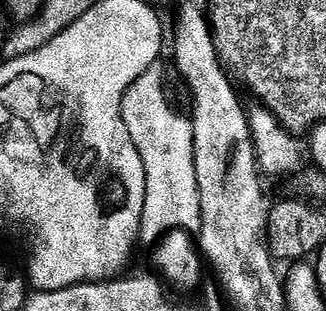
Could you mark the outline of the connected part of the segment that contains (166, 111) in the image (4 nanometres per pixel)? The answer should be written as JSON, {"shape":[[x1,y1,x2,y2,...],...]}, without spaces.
{"shape":[[156,65,148,69,147,74,144,78,138,79,133,86,127,91,127,96,123,98,123,116,125,117,125,125,129,129,129,135,135,139,141,157,143,158,143,164,145,165,145,171,147,173,147,196,145,197,145,209,143,210,143,220,139,226,139,233,142,242,145,244,151,243,155,245,162,240,164,235,170,234,171,231,178,231,180,229,199,229,202,225,202,209,199,204,199,189,197,173,195,172,195,151,194,151,194,129,191,124,190,118,186,114,183,115,178,111,177,108,171,104,171,99,167,96,167,91,163,88,163,71,162,66]]}

